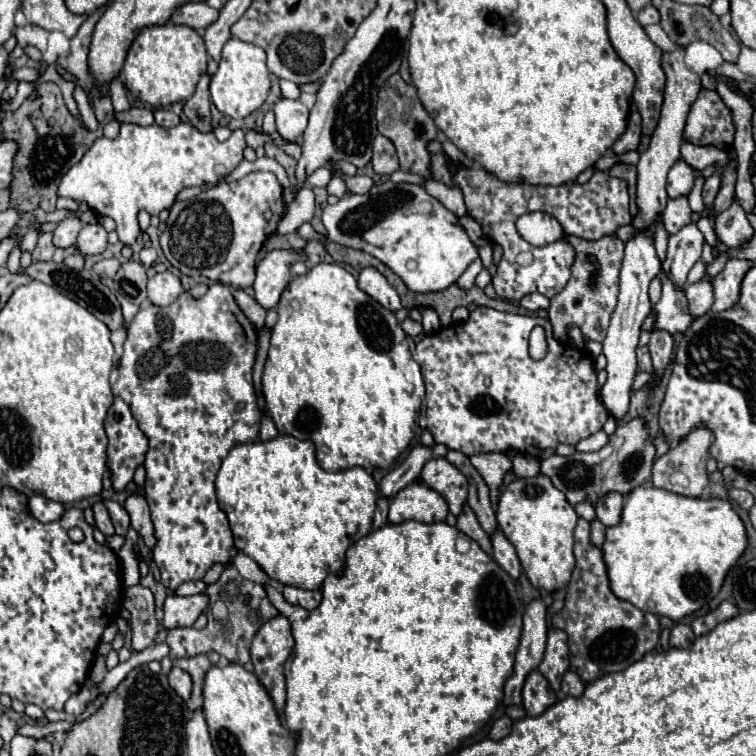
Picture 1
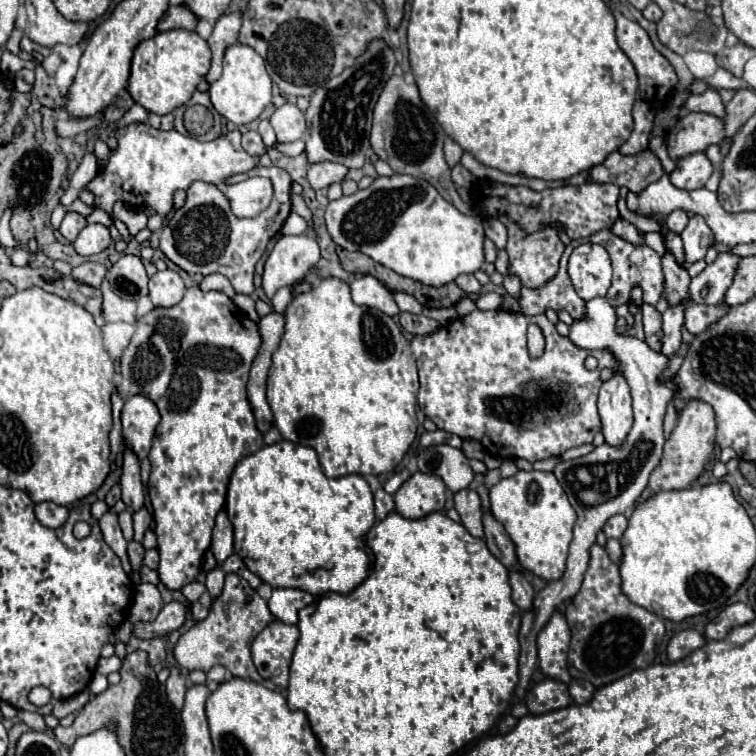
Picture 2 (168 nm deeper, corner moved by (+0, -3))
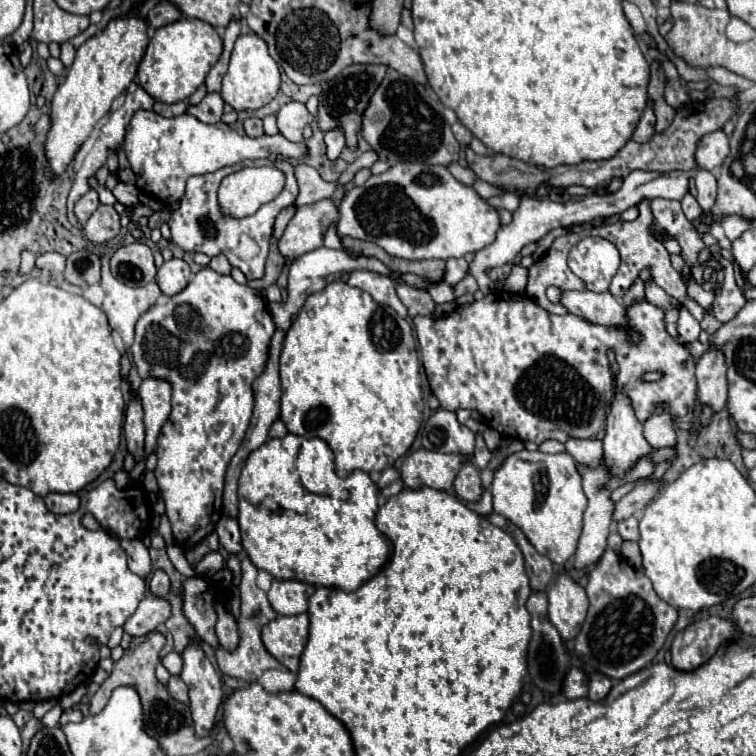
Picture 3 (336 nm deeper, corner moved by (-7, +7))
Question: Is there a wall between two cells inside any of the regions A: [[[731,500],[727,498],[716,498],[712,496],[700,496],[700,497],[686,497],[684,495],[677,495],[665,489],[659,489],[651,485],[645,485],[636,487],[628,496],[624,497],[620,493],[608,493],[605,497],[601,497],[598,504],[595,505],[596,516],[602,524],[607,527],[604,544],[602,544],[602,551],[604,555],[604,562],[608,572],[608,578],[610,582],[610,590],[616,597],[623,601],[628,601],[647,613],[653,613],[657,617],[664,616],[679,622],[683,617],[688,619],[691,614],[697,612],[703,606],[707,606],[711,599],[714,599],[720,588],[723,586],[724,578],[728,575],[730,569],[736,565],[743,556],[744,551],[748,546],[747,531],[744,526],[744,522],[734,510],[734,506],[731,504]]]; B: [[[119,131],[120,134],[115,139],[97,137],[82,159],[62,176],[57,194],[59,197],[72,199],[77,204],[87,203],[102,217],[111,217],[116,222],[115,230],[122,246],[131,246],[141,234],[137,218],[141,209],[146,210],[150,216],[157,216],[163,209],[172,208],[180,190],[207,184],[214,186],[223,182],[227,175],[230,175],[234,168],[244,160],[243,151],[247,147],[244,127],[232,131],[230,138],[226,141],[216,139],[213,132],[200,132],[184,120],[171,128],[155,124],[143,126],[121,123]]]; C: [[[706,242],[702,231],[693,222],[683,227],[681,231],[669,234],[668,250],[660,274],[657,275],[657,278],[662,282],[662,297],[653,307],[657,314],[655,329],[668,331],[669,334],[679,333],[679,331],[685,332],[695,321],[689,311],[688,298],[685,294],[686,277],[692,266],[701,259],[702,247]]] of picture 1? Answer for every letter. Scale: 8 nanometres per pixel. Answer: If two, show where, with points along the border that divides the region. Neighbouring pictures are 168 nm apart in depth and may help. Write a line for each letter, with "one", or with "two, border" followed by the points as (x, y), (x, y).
A: two, border (625, 497), (619, 521), (614, 526), (607, 528)
B: one
C: two, border (661, 270), (679, 287), (684, 288)

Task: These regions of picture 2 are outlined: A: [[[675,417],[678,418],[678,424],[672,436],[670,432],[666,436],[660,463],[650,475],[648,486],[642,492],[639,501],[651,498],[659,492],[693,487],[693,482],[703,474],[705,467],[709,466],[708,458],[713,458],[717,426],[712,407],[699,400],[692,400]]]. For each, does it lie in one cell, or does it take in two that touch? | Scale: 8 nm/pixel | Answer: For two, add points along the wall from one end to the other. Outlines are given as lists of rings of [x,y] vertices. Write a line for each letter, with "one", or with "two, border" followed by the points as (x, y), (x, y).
A: one

